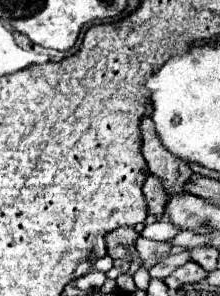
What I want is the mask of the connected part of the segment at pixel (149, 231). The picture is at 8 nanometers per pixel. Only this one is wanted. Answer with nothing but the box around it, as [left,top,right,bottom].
[141,220,179,242]

